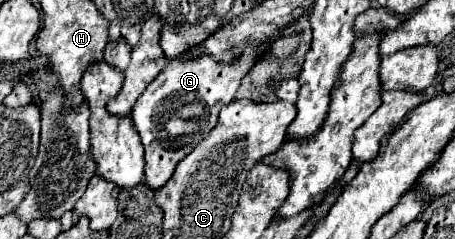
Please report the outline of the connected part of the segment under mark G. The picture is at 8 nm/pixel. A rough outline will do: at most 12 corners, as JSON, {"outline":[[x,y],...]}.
{"outline":[[258,57],[168,61],[130,115],[160,189]]}

